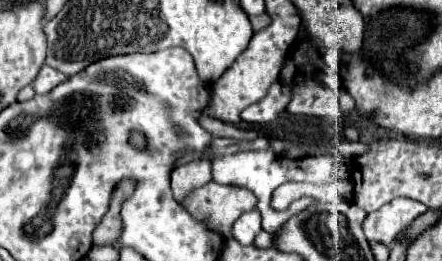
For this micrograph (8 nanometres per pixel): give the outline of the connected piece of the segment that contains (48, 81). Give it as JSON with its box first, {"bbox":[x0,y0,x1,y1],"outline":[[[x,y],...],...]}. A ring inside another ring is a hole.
{"bbox":[33,66,67,94],"outline":[[[43,66],[41,72],[37,74],[37,78],[33,80],[33,88],[37,94],[47,94],[51,92],[55,86],[59,86],[61,82],[65,82],[67,76],[59,70],[53,70],[51,66]]]}

